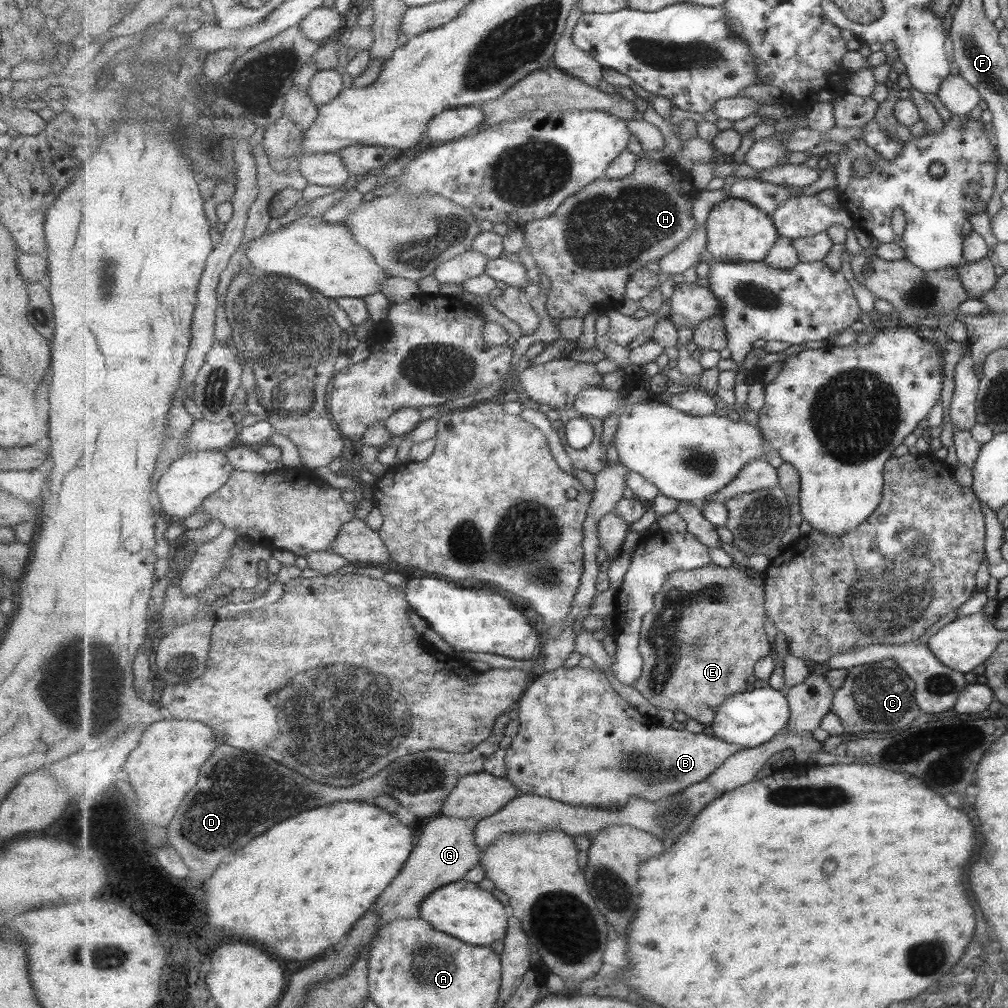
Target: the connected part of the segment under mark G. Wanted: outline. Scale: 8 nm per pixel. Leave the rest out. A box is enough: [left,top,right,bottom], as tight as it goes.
[374,815,481,931]

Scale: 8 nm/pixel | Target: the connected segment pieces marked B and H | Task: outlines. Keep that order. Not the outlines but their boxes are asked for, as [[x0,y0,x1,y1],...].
[[506,665,747,809],[522,156,699,319]]

